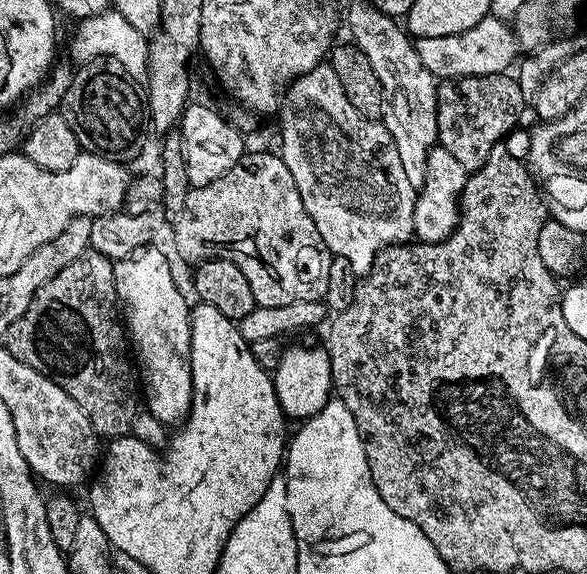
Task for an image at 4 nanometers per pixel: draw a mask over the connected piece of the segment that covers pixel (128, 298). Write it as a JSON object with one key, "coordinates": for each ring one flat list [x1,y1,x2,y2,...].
{"coordinates":[[158,245,141,247,132,253,128,253,128,257,117,260,114,263,114,280,116,281,116,293,121,310,124,312,124,327,128,332,129,342,132,344,132,355,136,360,136,371,140,376,140,391,144,396,145,410,150,411,154,417,165,425,178,425,185,420,186,415,190,411,190,403,194,399,194,390,192,389,192,369,190,368,190,313,192,310,191,304,186,304,186,299,182,296,182,291,178,288,178,283,174,280,174,271,170,268,170,263,166,260,164,252,158,248]]}

